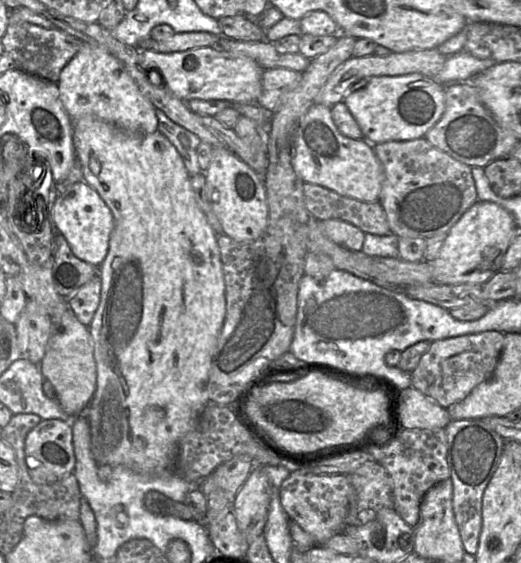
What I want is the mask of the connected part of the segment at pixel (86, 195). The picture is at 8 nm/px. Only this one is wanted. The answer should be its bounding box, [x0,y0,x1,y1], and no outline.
[53,180,113,267]

